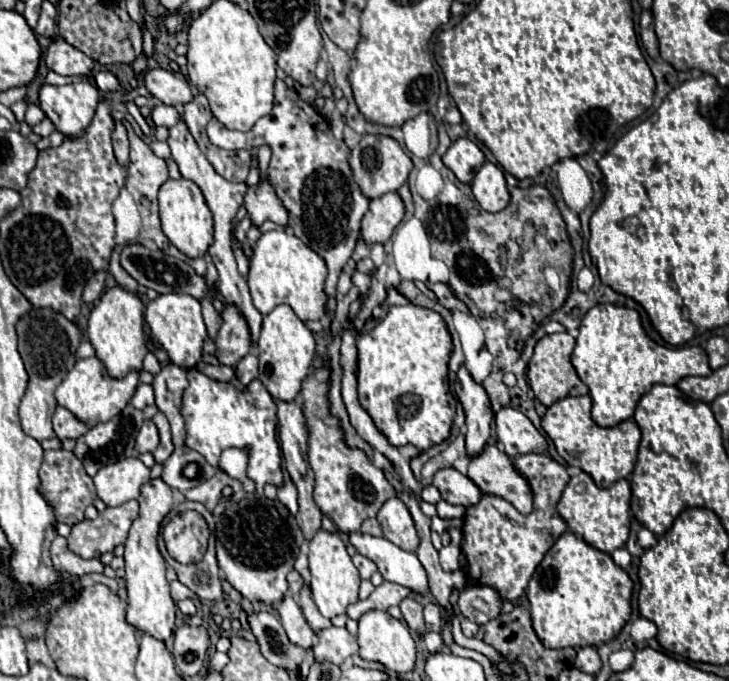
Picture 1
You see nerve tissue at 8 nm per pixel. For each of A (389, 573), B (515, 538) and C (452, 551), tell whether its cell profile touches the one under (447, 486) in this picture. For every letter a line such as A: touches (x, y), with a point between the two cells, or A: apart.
A: apart
B: touches (477, 502)
C: apart

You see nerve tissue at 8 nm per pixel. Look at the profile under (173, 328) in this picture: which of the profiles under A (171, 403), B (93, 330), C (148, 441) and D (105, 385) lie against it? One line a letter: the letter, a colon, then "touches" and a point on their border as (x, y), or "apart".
A: touches (178, 365)
B: touches (144, 317)
C: apart
D: apart

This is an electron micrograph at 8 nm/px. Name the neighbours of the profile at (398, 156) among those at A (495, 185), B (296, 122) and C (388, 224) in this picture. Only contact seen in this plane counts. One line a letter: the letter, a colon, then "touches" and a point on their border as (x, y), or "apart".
A: apart
B: touches (354, 179)
C: touches (383, 195)

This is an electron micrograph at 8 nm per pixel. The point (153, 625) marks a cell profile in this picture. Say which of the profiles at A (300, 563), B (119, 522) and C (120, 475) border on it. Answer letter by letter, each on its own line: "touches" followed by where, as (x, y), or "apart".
A: apart
B: touches (132, 521)
C: touches (141, 488)

